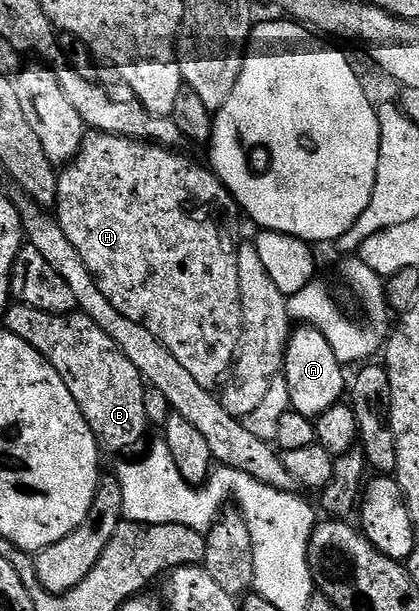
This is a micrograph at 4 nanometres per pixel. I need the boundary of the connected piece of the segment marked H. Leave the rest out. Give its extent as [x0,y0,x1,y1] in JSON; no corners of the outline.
[56,131,242,391]

